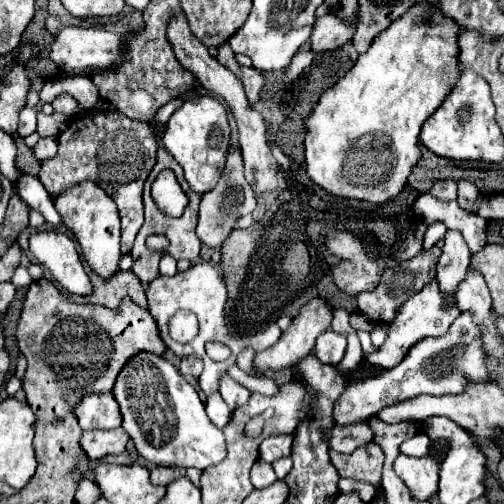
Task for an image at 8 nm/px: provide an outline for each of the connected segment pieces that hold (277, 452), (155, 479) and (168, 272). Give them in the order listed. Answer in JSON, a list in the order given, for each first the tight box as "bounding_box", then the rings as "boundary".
[{"bounding_box":[260,434,292,464],"boundary":[[[282,434],[282,436],[266,438],[260,444],[260,460],[272,464],[274,460],[286,458],[286,456],[290,456],[290,446],[292,446],[292,434]]]},{"bounding_box":[150,466,186,486],"boundary":[[[156,466],[152,472],[150,472],[150,482],[154,486],[168,486],[170,482],[182,478],[186,474],[184,468],[170,468],[170,466]]]},{"bounding_box":[160,254,176,276],"boundary":[[[164,254],[162,260],[160,260],[160,276],[176,276],[176,260],[172,260],[172,256]]]}]

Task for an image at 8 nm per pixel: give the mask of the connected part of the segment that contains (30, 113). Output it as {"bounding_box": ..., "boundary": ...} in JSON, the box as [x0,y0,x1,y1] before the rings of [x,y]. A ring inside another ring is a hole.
{"bounding_box":[18,108,36,138],"boundary":[[[24,108],[20,112],[20,122],[18,122],[18,136],[26,138],[28,134],[36,132],[36,112],[32,108]]]}

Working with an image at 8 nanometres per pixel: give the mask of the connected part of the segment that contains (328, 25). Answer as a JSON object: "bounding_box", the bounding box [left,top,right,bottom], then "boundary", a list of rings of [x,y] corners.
{"bounding_box":[310,14,354,54],"boundary":[[[326,14],[316,20],[310,36],[310,52],[320,54],[326,50],[336,50],[342,44],[352,40],[354,30],[344,24],[344,20],[336,20],[336,16]]]}

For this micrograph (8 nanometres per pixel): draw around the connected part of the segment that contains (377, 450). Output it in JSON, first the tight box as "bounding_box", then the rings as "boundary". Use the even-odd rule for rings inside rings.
{"bounding_box":[330,442,384,486],"boundary":[[[376,442],[362,444],[352,454],[340,454],[330,450],[330,458],[342,478],[356,478],[374,486],[378,486],[382,480],[384,452]]]}

